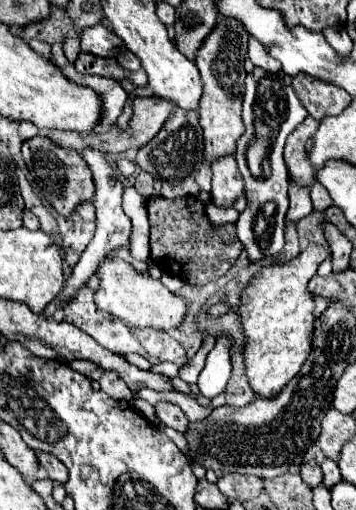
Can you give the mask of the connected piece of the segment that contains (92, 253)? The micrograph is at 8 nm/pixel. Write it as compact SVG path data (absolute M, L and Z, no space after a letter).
M85 147L81 151L83 159L87 161L87 165L91 167L93 171L93 177L95 177L95 201L93 205L97 207L97 231L95 231L95 237L91 239L91 243L87 245L87 249L83 251L79 263L73 267L71 275L67 277L67 287L63 287L63 291L45 307L45 317L47 319L53 319L53 317L61 317L61 313L65 311L65 307L75 299L75 293L79 293L81 287L87 285L87 281L95 275L97 267L101 265L101 261L105 261L115 249L119 247L127 247L129 245L129 239L131 239L131 219L123 213L123 205L121 205L121 197L123 197L123 183L119 181L117 173L115 173L115 165L113 161L109 159L107 153L99 151L99 149L93 149L93 147Z

